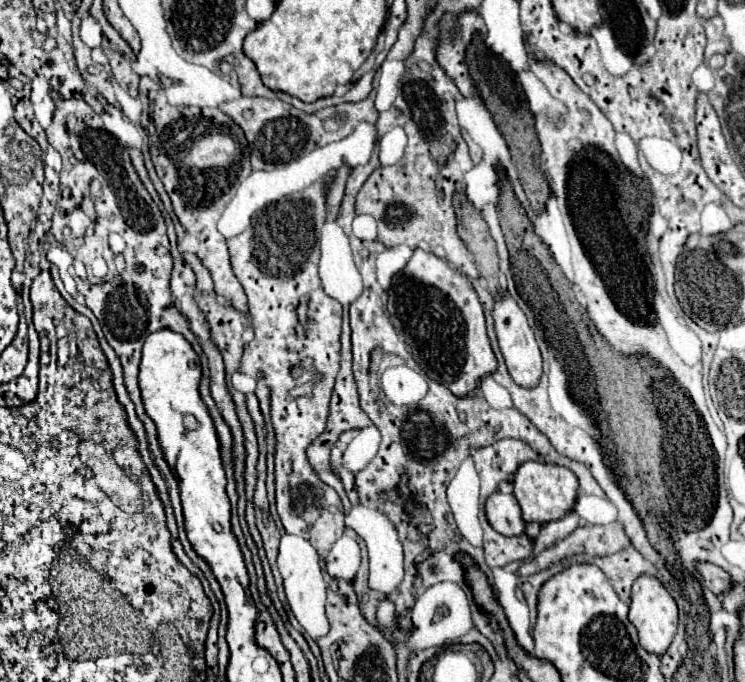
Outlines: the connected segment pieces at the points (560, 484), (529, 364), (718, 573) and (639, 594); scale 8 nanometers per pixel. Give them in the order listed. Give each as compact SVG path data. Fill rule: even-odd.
M525 462L519 464L517 472L513 474L513 496L517 498L521 512L523 512L523 520L525 522L553 522L563 518L565 514L571 512L575 498L577 498L577 478L571 470L555 466L555 464L545 464L545 462Z
M503 292L501 298L495 300L493 304L493 320L495 320L495 332L497 332L497 340L499 340L499 348L501 354L505 358L507 370L513 376L513 380L519 386L531 388L539 382L541 378L541 352L535 340L535 334L527 322L525 312L521 312L519 304L509 296L509 292Z
M697 562L697 572L713 594L723 594L729 588L729 574L711 562Z
M639 576L633 582L629 620L635 626L639 634L639 642L647 652L663 654L669 648L673 634L677 632L677 604L673 596L667 592L667 588L655 576Z

